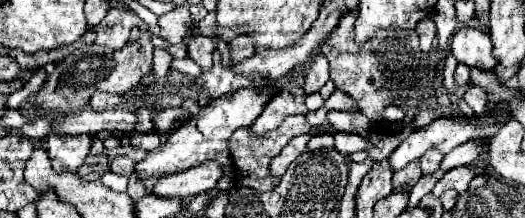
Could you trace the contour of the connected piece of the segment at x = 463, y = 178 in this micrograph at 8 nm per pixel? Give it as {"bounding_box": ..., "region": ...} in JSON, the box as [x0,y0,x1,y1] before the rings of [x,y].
{"bounding_box":[432,161,488,197],"region":[[[480,161],[478,165],[466,165],[466,167],[456,167],[452,171],[448,171],[438,183],[436,187],[432,189],[432,195],[440,197],[440,193],[444,193],[444,189],[456,189],[458,193],[466,191],[470,181],[476,177],[476,175],[484,175],[486,173],[486,167],[488,167],[488,161]]]}

